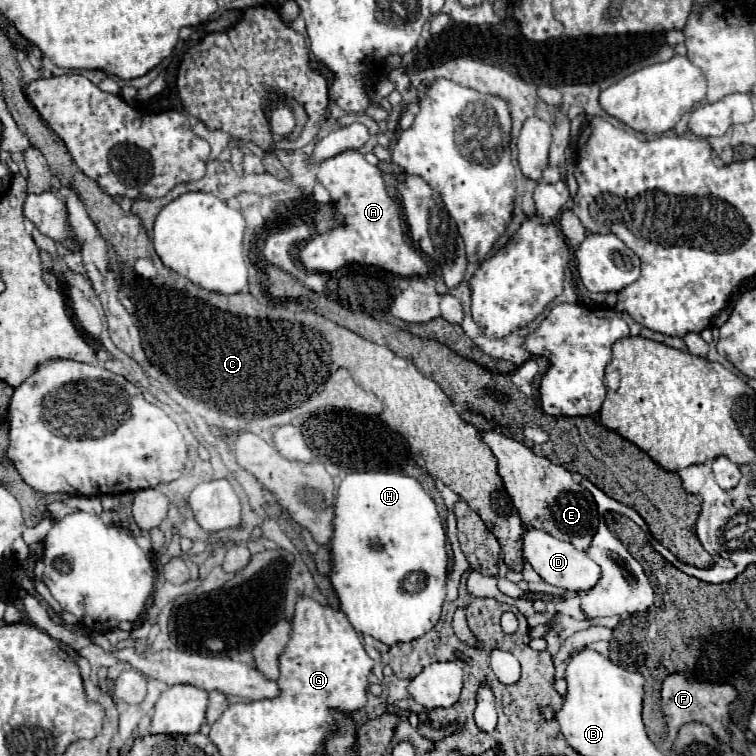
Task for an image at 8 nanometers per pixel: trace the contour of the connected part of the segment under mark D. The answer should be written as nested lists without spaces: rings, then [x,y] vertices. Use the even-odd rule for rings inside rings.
[[[528,528],[528,532],[524,534],[524,558],[542,576],[542,580],[546,580],[552,586],[570,590],[570,592],[590,590],[590,588],[594,588],[594,584],[598,584],[598,580],[602,576],[600,566],[594,560],[590,560],[586,552],[576,550],[570,542],[558,540],[536,528]]]

